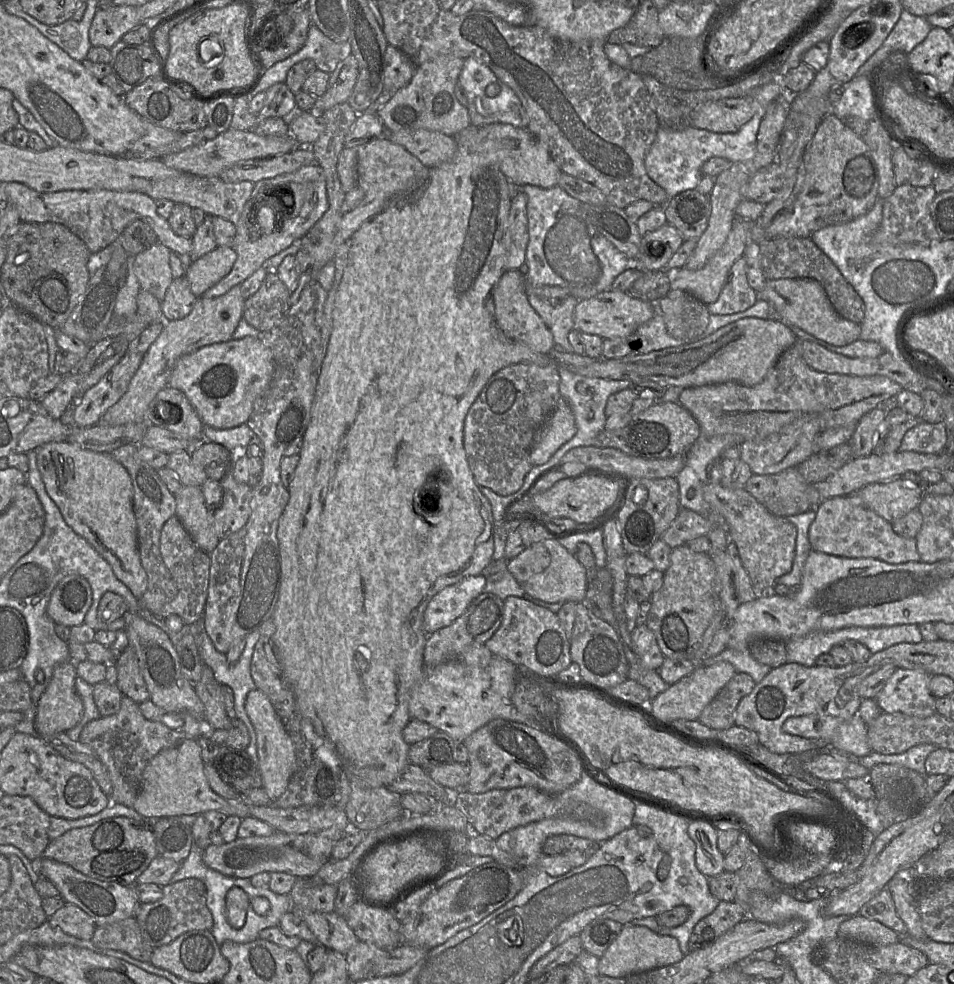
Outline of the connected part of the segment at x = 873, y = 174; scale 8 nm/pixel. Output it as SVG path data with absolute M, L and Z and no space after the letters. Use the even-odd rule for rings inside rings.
M828 113L804 152L805 178L794 204L765 229L766 238L809 238L827 226L849 222L869 212L878 199L879 176L871 151L844 121Z

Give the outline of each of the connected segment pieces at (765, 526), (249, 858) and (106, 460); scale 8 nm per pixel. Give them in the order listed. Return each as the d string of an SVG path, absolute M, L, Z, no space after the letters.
M709 482L703 490L709 509L719 513L727 524L728 536L737 546L740 558L759 595L773 587L777 578L789 573L795 557L796 527L785 517L773 515L744 489L730 489L721 483Z
M275 831L269 836L237 838L219 846L210 844L204 849L202 860L207 867L229 877L250 879L262 872L284 872L296 878L305 878L314 876L331 860L335 843L316 833L288 834Z
M69 440L50 442L37 450L37 467L49 497L55 502L68 524L110 564L114 574L137 597L147 589L147 574L138 549L137 523L133 511L133 484L125 467L109 452L94 452Z

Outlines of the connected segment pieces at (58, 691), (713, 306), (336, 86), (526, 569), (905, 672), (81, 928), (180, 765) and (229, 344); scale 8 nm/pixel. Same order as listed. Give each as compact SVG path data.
M69 660L58 665L37 701L34 730L38 736L66 732L83 715L83 702L75 687L76 662Z
M742 256L732 265L718 299L707 305L710 314L730 315L743 312L758 300L747 281L747 263Z
M352 54L338 62L336 68L330 73L327 90L322 97L318 98L314 111L323 113L338 104L348 103L358 75L358 62Z
M550 537L526 547L518 556L507 562L507 569L525 593L544 602L579 603L586 596L586 569L557 539Z
M897 668L875 698L882 712L903 713L926 718L936 713L936 698L929 690L932 675L917 670Z
M70 903L57 910L49 918L49 922L65 934L82 940L91 940L96 929L94 920L81 908Z
M193 737L184 739L175 747L161 750L147 763L143 771L133 808L149 821L181 815L199 815L211 810L241 819L251 816L245 800L227 800L212 790L204 772L204 765L200 745Z
M246 336L214 343L181 356L167 386L182 391L202 423L226 429L246 423L255 399L268 386L274 372L272 353L259 337Z

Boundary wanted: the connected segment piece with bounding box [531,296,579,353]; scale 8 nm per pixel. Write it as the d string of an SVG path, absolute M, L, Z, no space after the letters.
M568 296L560 305L551 306L544 300L535 301L531 306L539 314L553 334L554 348L559 352L572 353L573 348L568 341L568 334L575 329L574 310L579 302L573 296Z

